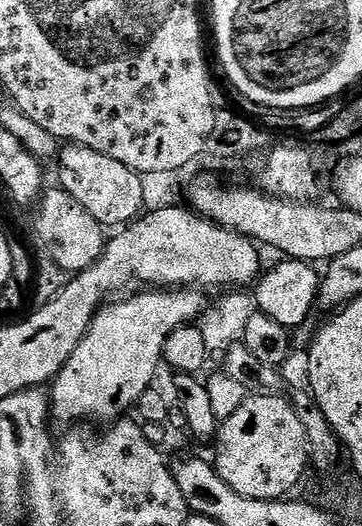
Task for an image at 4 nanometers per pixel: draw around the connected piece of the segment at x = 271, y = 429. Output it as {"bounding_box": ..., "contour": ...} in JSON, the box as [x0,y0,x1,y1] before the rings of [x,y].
{"bounding_box":[212,393,308,499],"contour":[[[254,393],[246,398],[244,405],[240,405],[240,409],[236,409],[236,413],[232,413],[232,417],[221,420],[216,442],[213,444],[212,462],[220,478],[232,490],[240,493],[240,497],[284,499],[293,492],[290,490],[301,481],[306,469],[308,471],[307,446],[305,427],[300,423],[296,409],[289,398]]]}

